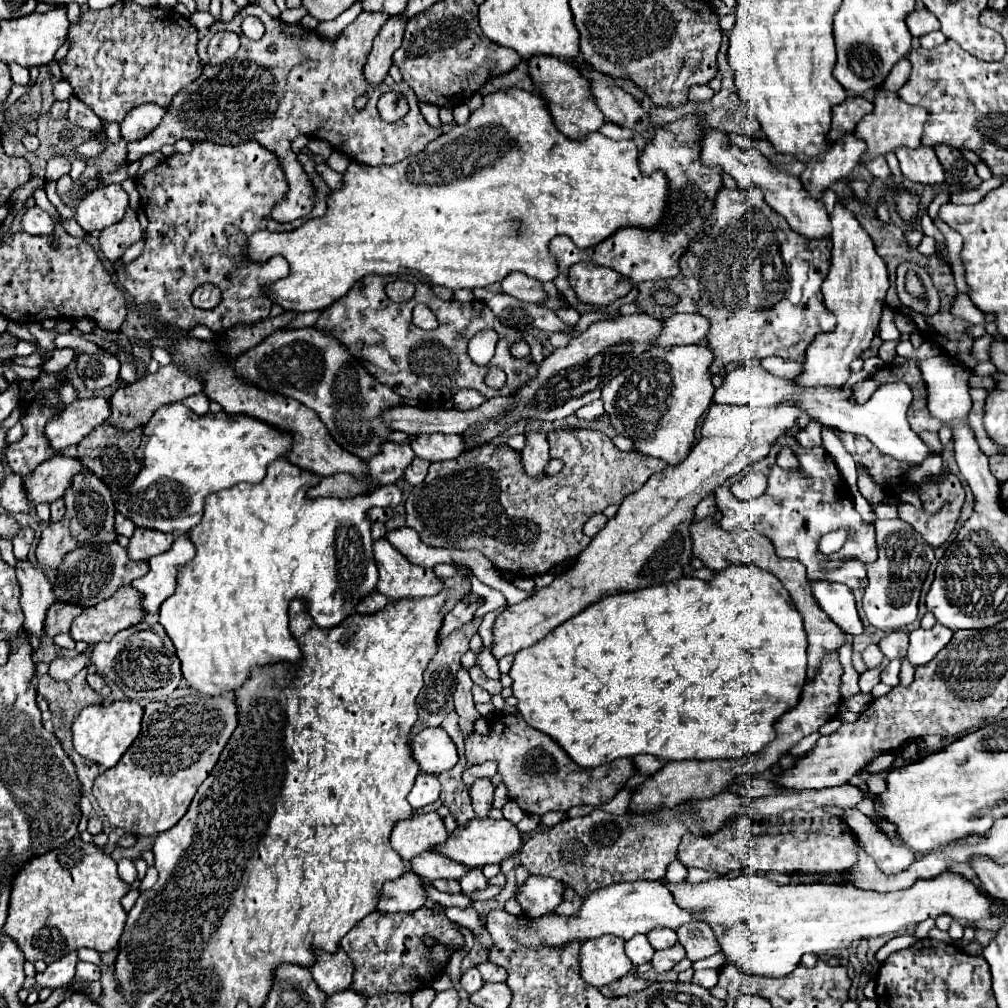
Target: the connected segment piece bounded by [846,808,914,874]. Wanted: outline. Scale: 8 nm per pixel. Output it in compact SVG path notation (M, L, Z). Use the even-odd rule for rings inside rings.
M848 808L846 814L850 816L848 824L858 838L858 844L878 862L878 866L884 872L896 874L896 872L906 870L906 866L910 866L910 862L914 860L910 850L902 848L900 844L890 842L886 834L880 834L876 826L870 822L870 818L864 816L860 810Z

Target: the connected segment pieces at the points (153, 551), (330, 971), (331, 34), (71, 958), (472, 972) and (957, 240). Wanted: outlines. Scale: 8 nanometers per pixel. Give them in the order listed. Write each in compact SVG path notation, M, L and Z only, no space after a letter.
M136 528L130 538L130 544L128 544L128 558L148 562L152 556L166 552L172 546L172 542L174 542L172 534Z
M340 948L334 954L318 954L318 962L310 966L310 972L320 990L324 990L326 994L334 994L350 988L354 964Z
M354 2L354 6L350 6L350 10L346 10L346 14L340 14L338 18L334 18L334 22L320 22L316 32L320 36L324 36L326 40L334 40L338 38L338 34L350 24L356 20L356 16L362 12L362 2Z
M74 952L74 954L68 954L68 956L62 958L62 960L56 960L56 962L52 962L42 974L36 976L36 982L42 984L42 986L48 986L48 988L52 988L52 990L56 990L58 986L68 984L68 982L74 978L76 962L78 962L76 952Z
M468 968L464 974L462 974L462 978L460 978L460 986L468 992L468 994L474 994L474 992L478 992L480 988L482 988L482 976L480 976L480 972L478 972L478 968Z
M936 217L934 221L944 238L946 238L946 250L948 250L950 266L952 266L952 272L954 272L954 278L956 278L956 288L958 288L958 292L962 292L962 294L968 294L966 276L964 276L964 266L962 266L962 260L960 260L962 236L938 217Z

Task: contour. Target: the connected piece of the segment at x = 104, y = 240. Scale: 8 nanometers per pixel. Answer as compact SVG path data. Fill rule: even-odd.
M128 208L120 222L116 222L116 224L112 224L100 232L98 242L100 242L100 248L106 254L106 258L110 262L114 262L124 254L124 250L128 246L132 246L140 238L142 238L140 222L136 218L136 212L132 208Z

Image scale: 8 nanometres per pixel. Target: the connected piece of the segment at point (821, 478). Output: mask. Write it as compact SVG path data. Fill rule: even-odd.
M784 434L784 436L782 436L782 438L778 438L778 442L776 442L776 444L774 444L774 450L770 450L770 454L768 454L768 456L766 456L766 458L764 458L764 460L762 460L762 474L764 474L764 476L766 476L766 478L768 478L768 488L766 488L766 492L764 492L764 494L762 494L762 496L760 496L760 498L756 498L756 500L752 500L752 502L740 502L740 500L736 500L736 498L734 498L734 496L732 496L732 494L730 494L730 484L722 484L722 486L720 486L720 488L718 488L718 490L716 490L716 506L718 506L718 508L720 508L720 512L722 512L722 520L720 520L720 526L722 526L722 530L756 530L756 532L760 532L760 534L764 534L764 536L766 536L766 538L770 538L770 540L772 540L772 544L774 544L774 548L776 548L776 552L778 552L778 556L782 556L782 558L794 558L794 560L800 560L800 562L802 562L802 564L804 564L804 566L806 566L806 570L808 570L808 578L810 578L810 580L826 580L826 582L842 582L842 584L846 584L846 586L848 586L848 588L852 588L852 590L856 590L856 588L864 588L864 586L866 586L866 584L868 584L868 578L866 578L866 564L870 564L870 562L874 562L874 560L876 560L876 558L878 558L878 546L876 546L876 538L875 538L875 529L874 529L874 525L873 525L873 524L868 524L868 525L866 525L866 526L864 526L864 522L862 522L862 518L860 518L860 514L858 514L858 512L856 512L856 508L854 508L854 504L852 504L852 500L850 500L850 494L848 494L848 488L846 488L846 486L844 486L844 480L842 480L842 476L840 476L840 472L838 472L838 466L836 466L836 462L834 462L834 458L832 458L832 456L830 456L830 454L828 454L828 452L826 452L826 448L824 448L824 446L816 446L816 448L802 448L802 446L800 446L800 444L798 444L798 442L796 442L796 438L794 438L794 436L792 436L792 434ZM784 444L790 444L790 446L792 446L792 448L794 448L794 452L796 452L796 456L798 456L798 462L800 462L800 470L784 470L784 468L780 468L780 466L778 466L778 464L776 464L776 454L778 454L778 450L780 450L780 448L782 448L782 446L784 446ZM838 528L854 528L854 530L856 530L856 533L855 533L855 534L853 534L853 535L852 535L852 536L850 536L850 537L849 537L849 538L848 538L848 540L846 540L846 542L844 542L844 546L842 546L842 548L840 548L840 550L838 550L838 552L836 552L836 554L832 554L832 556L822 556L822 554L820 554L820 552L818 552L818 540L820 540L820 538L822 538L822 536L824 536L824 534L828 534L828 532L832 532L832 530L838 530ZM846 556L856 556L856 560L848 560L848 562L842 562L842 560L844 560L844 558L846 558ZM822 560L840 560L840 562L842 562L842 564L840 564L840 568L834 568L834 570L828 570L828 572L826 572L826 574L824 574L824 570L822 570Z

